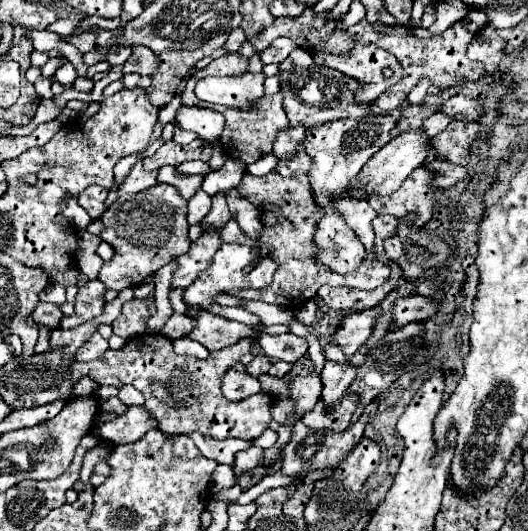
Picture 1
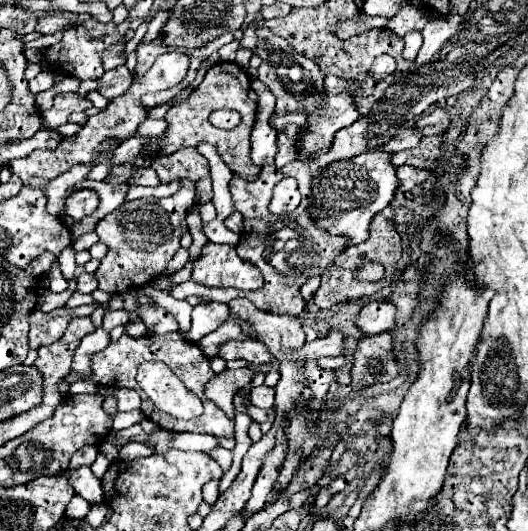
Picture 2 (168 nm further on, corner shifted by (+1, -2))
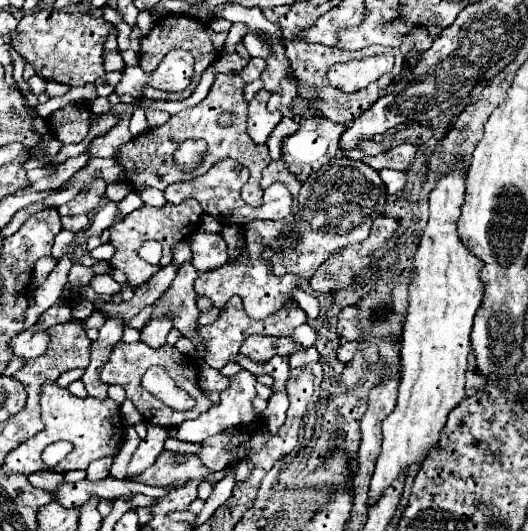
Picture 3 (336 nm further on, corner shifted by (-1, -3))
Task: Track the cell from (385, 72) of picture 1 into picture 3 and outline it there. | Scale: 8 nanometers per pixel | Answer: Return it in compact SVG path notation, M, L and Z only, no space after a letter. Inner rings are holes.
M323 115L301 117L301 127L283 139L283 161L295 175L309 175L329 163L337 149L345 123L335 123Z

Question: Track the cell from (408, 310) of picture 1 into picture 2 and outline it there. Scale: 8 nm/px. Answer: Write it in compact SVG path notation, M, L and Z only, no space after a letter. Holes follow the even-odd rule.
M369 302L357 312L355 324L365 336L387 332L395 326L395 306L389 302Z

